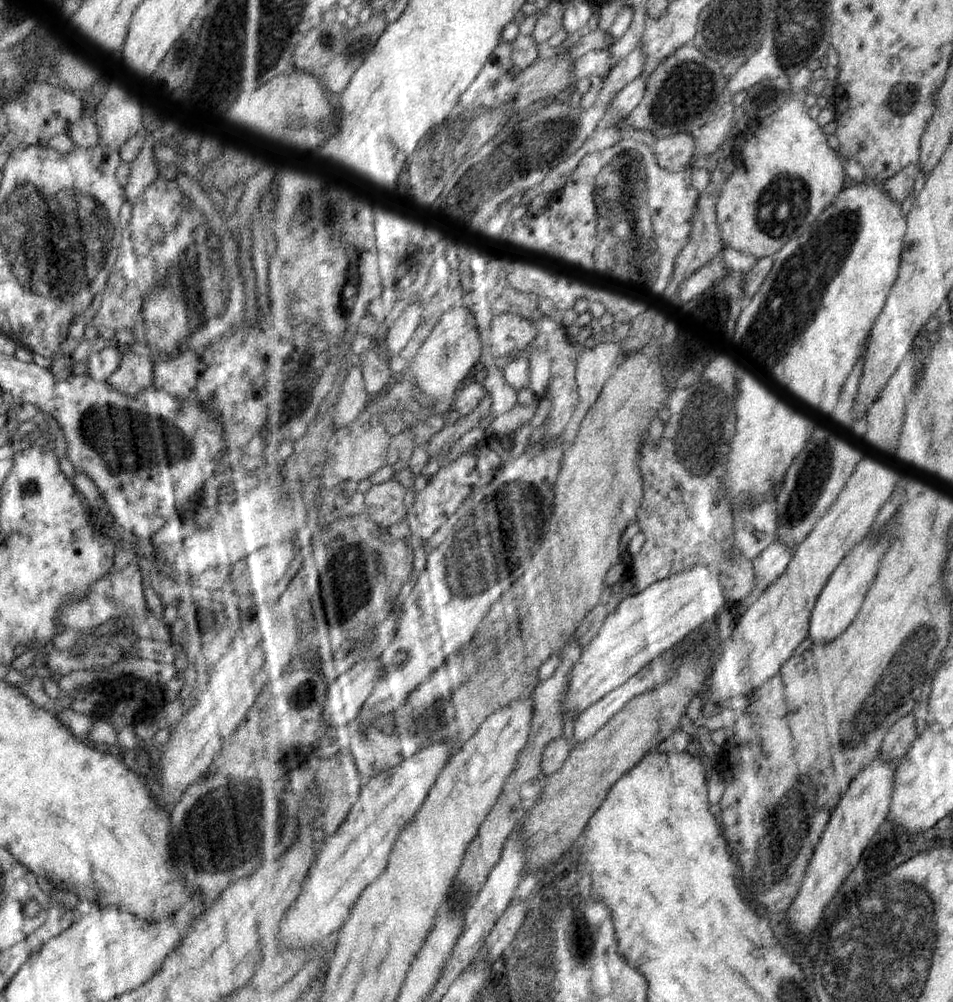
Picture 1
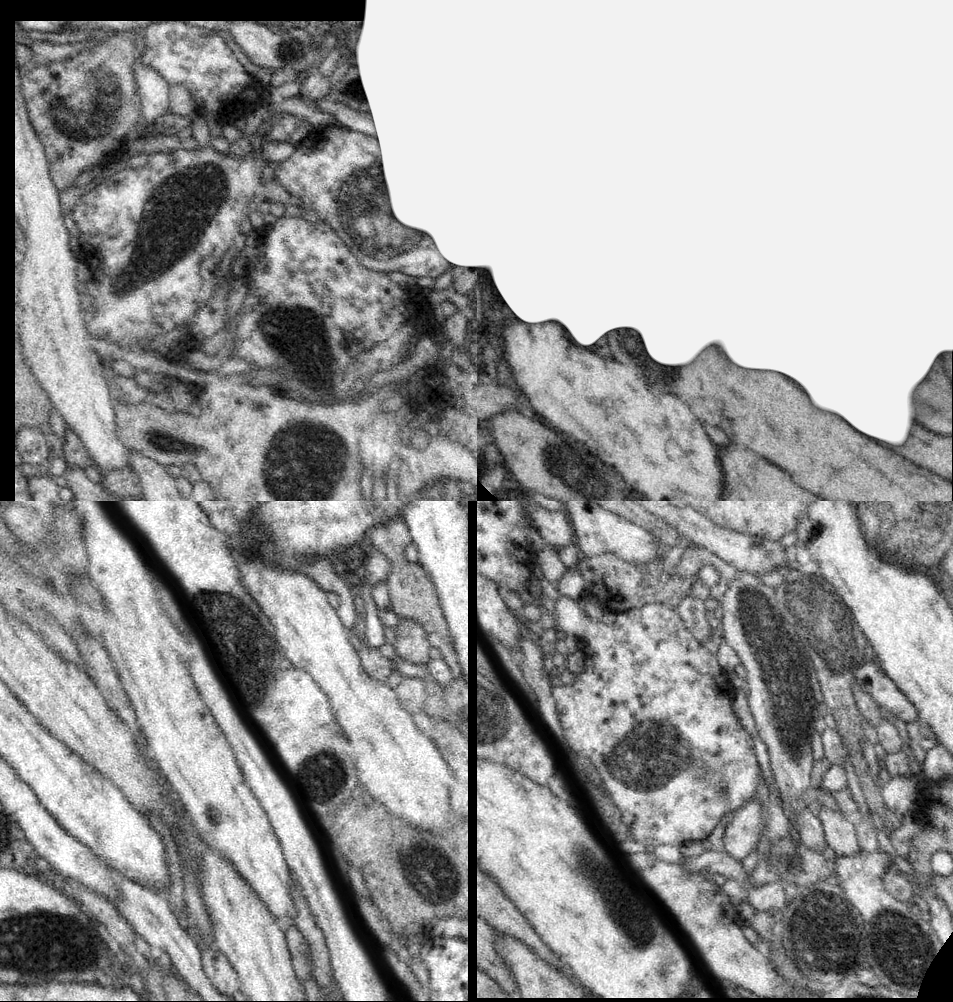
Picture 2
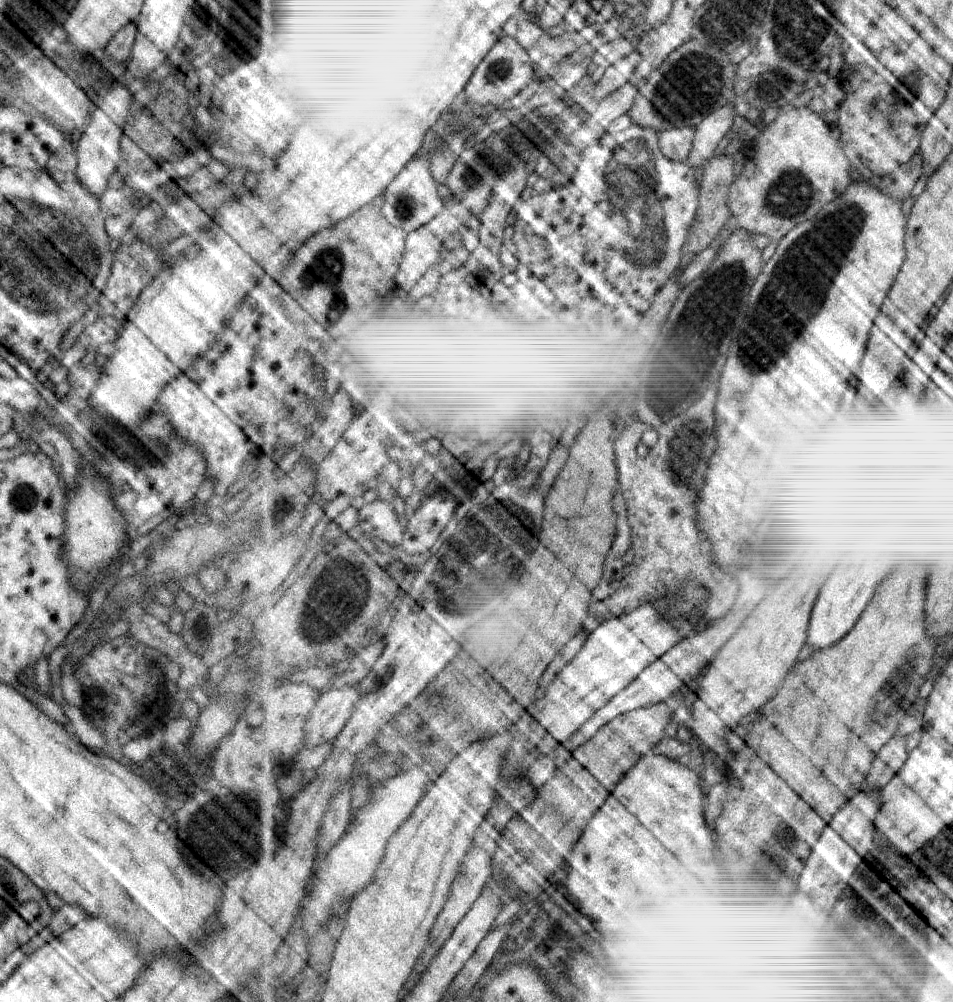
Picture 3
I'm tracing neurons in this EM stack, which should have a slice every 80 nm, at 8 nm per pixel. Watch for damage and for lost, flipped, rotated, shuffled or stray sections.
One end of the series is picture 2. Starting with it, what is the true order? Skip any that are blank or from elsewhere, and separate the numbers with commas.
2, 1, 3

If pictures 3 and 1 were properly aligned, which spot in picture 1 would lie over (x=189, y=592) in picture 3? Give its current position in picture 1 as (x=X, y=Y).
(x=193, y=584)

